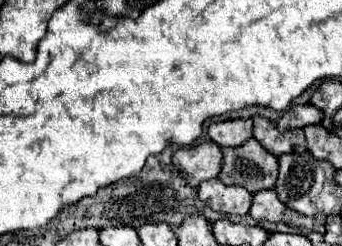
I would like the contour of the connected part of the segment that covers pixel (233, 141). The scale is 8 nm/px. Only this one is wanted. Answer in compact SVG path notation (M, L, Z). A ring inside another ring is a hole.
M237 118L237 120L225 120L225 122L217 122L217 124L211 124L207 134L209 138L219 144L221 148L223 146L239 146L243 144L245 140L249 140L253 134L253 120L247 118Z

